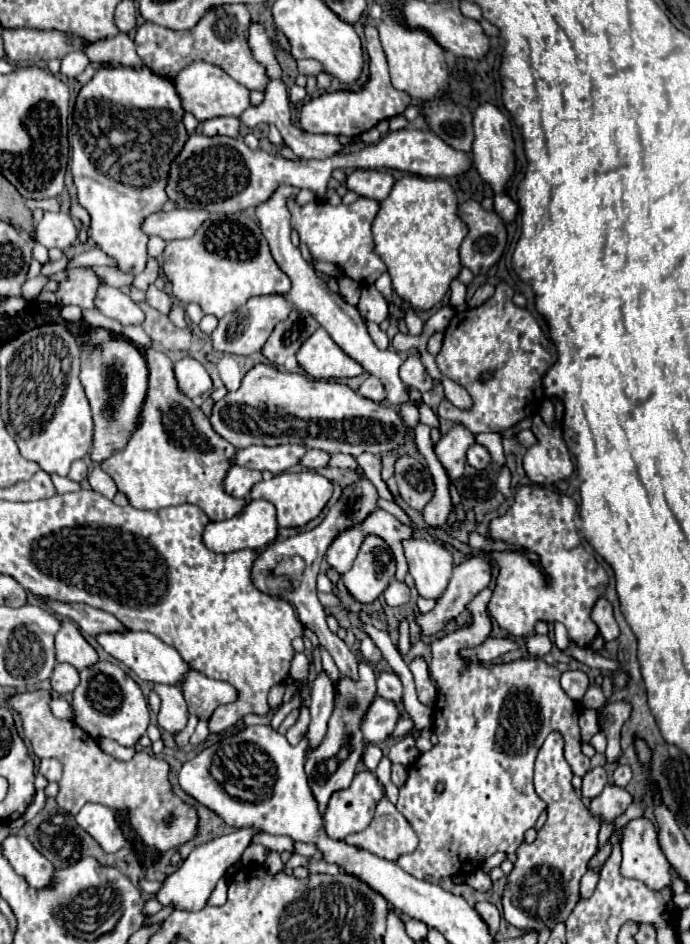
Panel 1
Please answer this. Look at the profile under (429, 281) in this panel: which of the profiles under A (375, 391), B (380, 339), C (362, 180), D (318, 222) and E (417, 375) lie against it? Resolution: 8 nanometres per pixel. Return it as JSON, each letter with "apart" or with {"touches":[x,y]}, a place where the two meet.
{"A":"apart","B":"apart","C":{"touches":[389,192]},"D":{"touches":[373,240]},"E":"apart"}

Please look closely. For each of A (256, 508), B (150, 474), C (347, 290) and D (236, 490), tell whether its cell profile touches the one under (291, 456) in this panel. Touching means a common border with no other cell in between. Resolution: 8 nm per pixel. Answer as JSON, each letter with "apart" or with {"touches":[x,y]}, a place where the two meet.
{"A":"apart","B":{"touches":[232,456]},"C":"apart","D":{"touches":[247,467]}}

